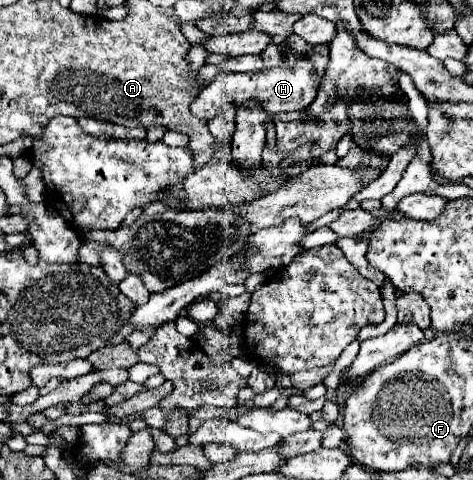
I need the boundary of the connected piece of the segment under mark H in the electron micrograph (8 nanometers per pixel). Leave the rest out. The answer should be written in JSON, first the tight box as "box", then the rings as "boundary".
{"box":[191,54,321,120],"boundary":[[[293,54],[291,60],[293,60],[293,66],[285,64],[285,66],[261,70],[255,74],[219,74],[219,76],[215,76],[213,82],[205,90],[201,90],[201,94],[195,98],[195,102],[191,104],[191,112],[199,118],[211,120],[217,116],[217,108],[221,108],[223,104],[229,104],[229,102],[233,102],[235,106],[239,106],[239,104],[261,106],[271,116],[307,108],[319,92],[321,78],[311,64],[311,56],[295,56]]]}

